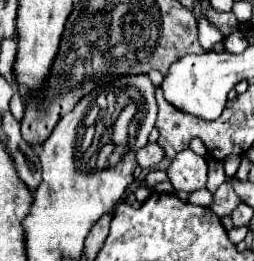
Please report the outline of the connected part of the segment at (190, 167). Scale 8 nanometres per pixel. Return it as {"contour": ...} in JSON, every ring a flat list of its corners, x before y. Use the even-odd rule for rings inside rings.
{"contour":[[192,150,176,154,166,174,176,192,196,192,206,186,206,160]]}

